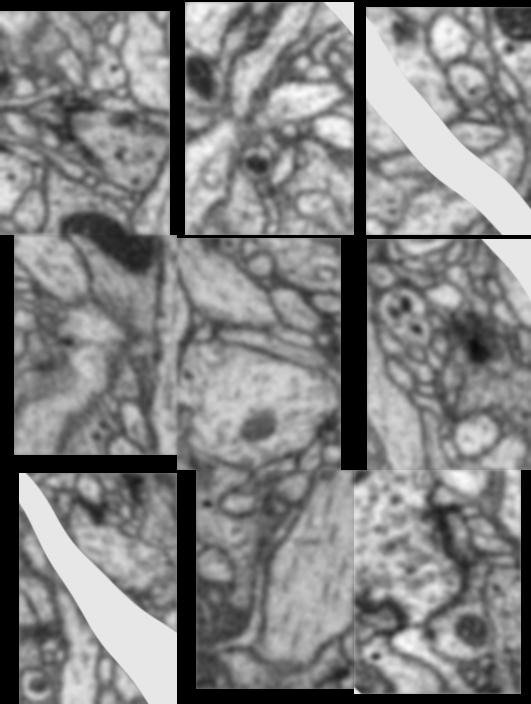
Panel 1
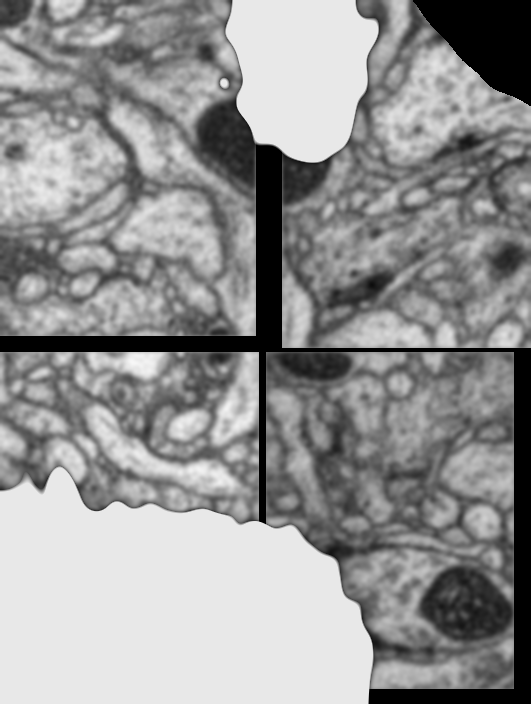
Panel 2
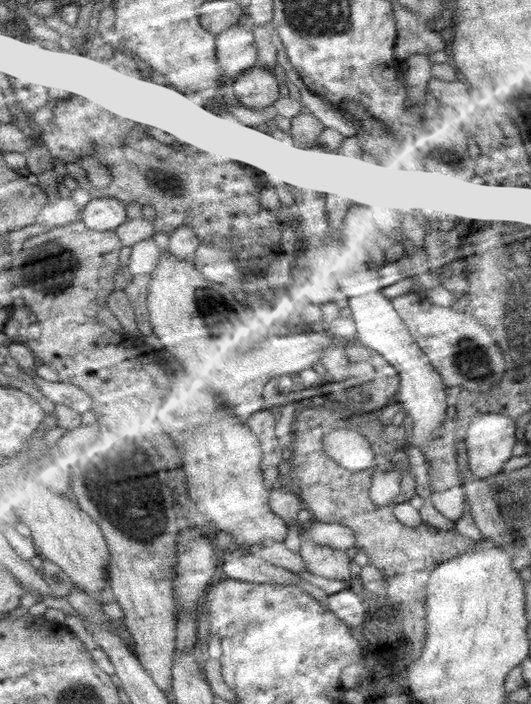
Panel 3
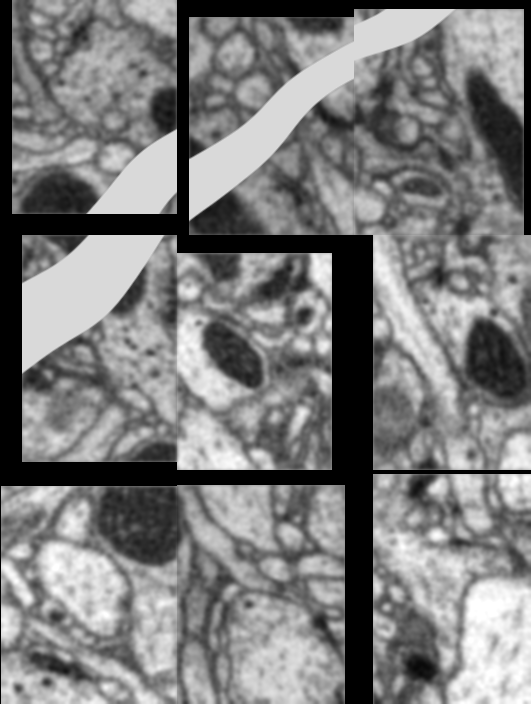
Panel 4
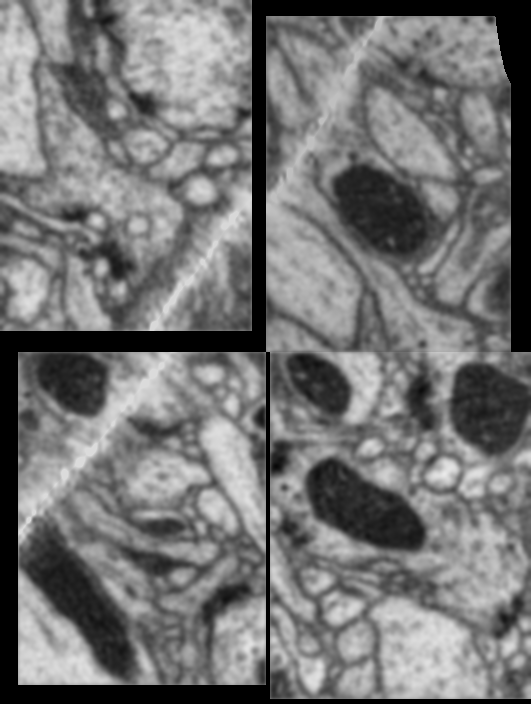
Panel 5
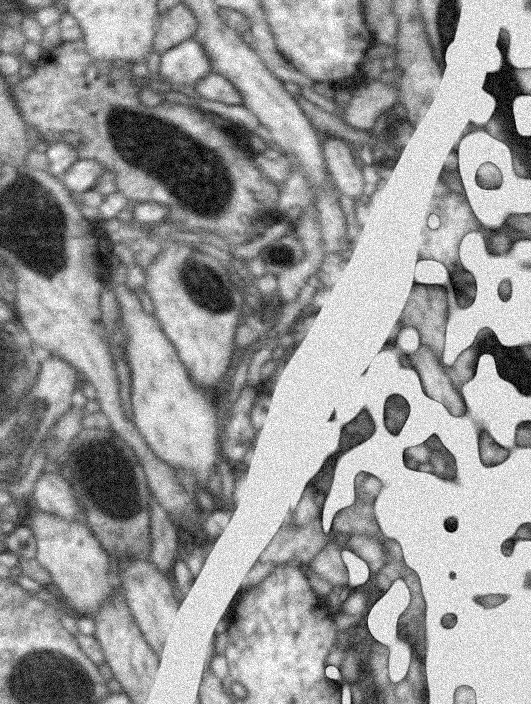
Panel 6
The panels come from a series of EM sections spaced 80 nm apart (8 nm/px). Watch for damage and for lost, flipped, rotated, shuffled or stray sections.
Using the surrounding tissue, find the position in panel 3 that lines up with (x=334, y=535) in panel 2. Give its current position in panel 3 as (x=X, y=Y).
(x=352, y=149)

